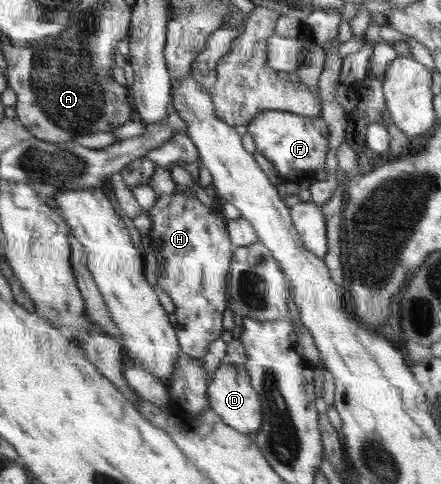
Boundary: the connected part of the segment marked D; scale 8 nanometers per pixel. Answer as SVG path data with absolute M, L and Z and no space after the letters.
M220 363L207 386L209 408L229 427L254 436L262 424L261 402L258 393L249 383L249 374L243 365Z

